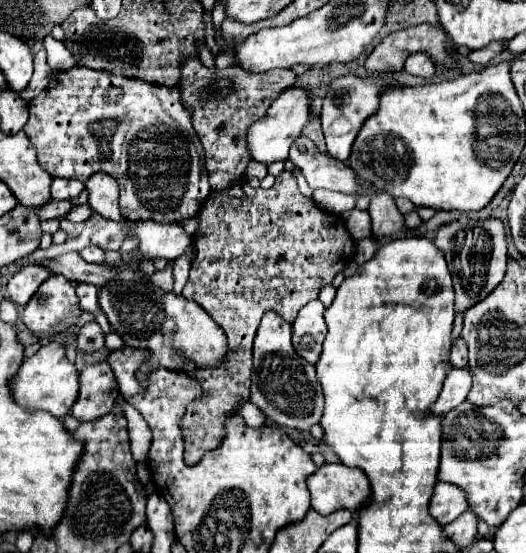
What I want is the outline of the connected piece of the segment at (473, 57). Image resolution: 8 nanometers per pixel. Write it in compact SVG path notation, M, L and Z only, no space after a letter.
M485 47L485 49L481 49L481 51L473 51L471 55L467 55L467 59L471 61L471 63L481 63L481 65L485 65L487 61L491 61L493 57L497 57L499 53L503 53L505 51L505 47Z

